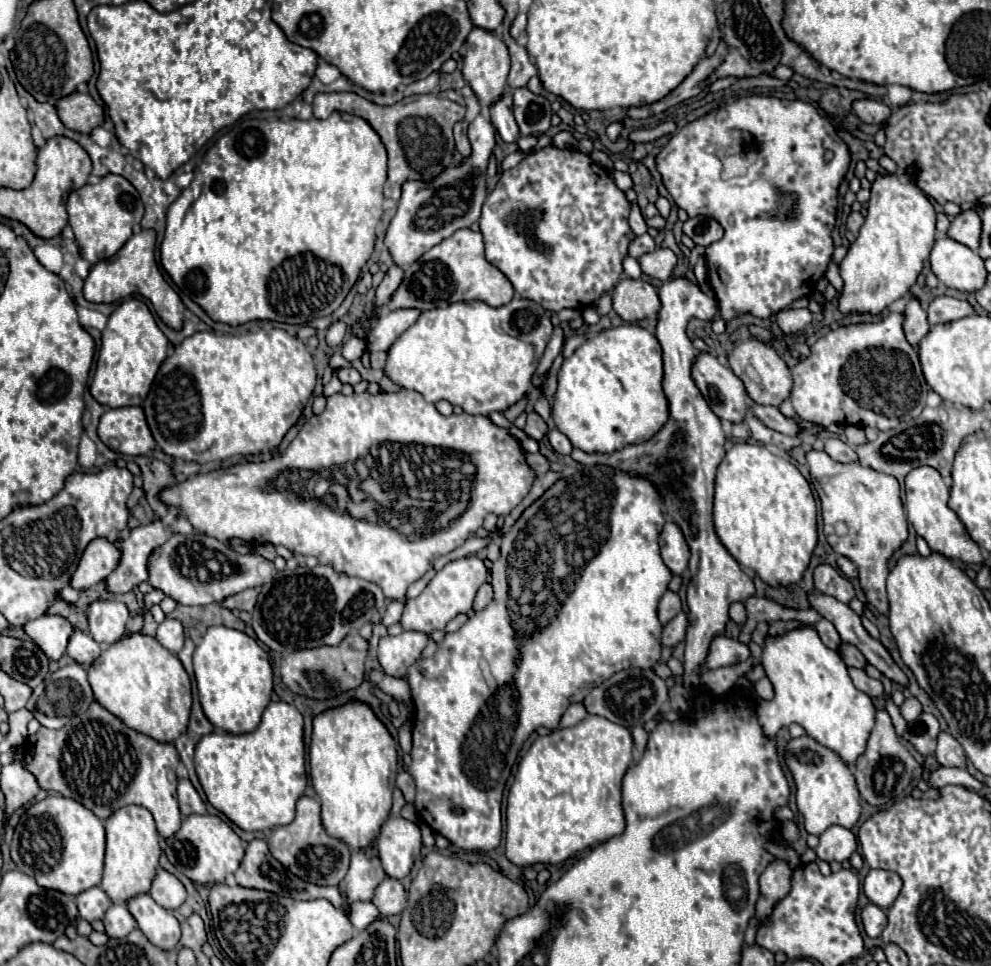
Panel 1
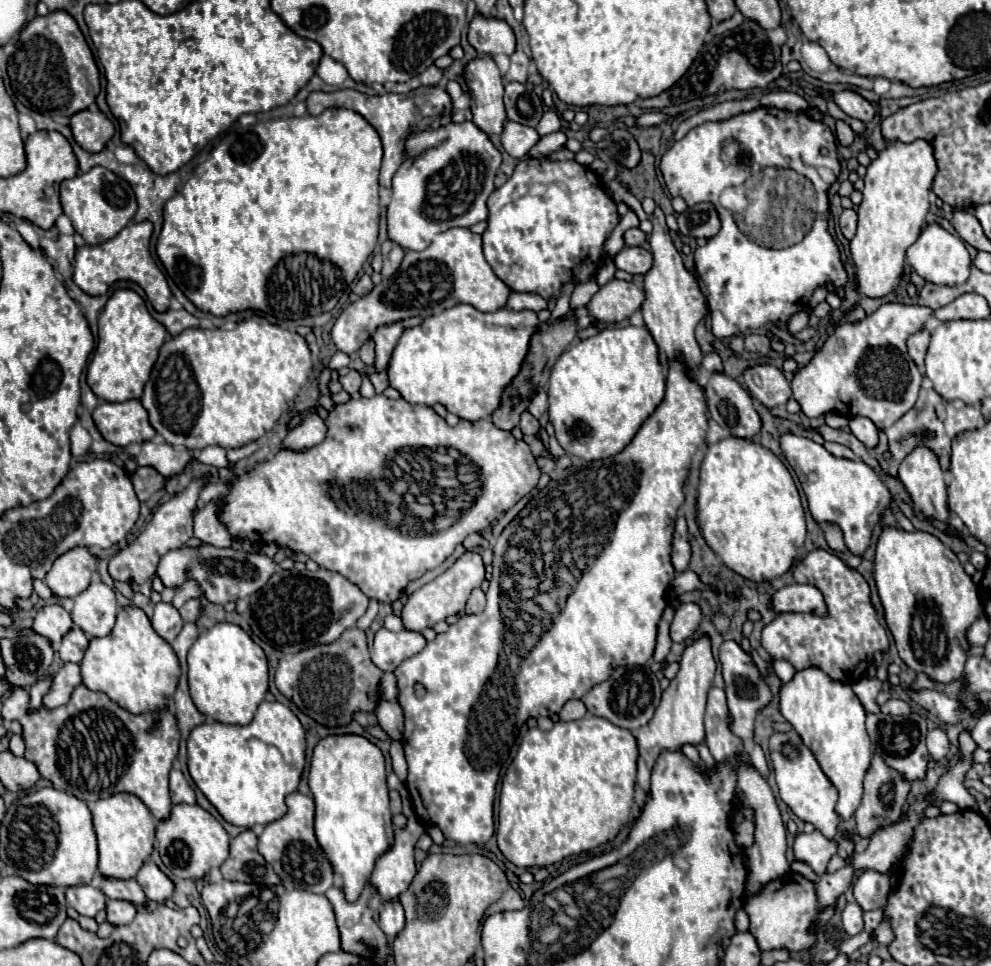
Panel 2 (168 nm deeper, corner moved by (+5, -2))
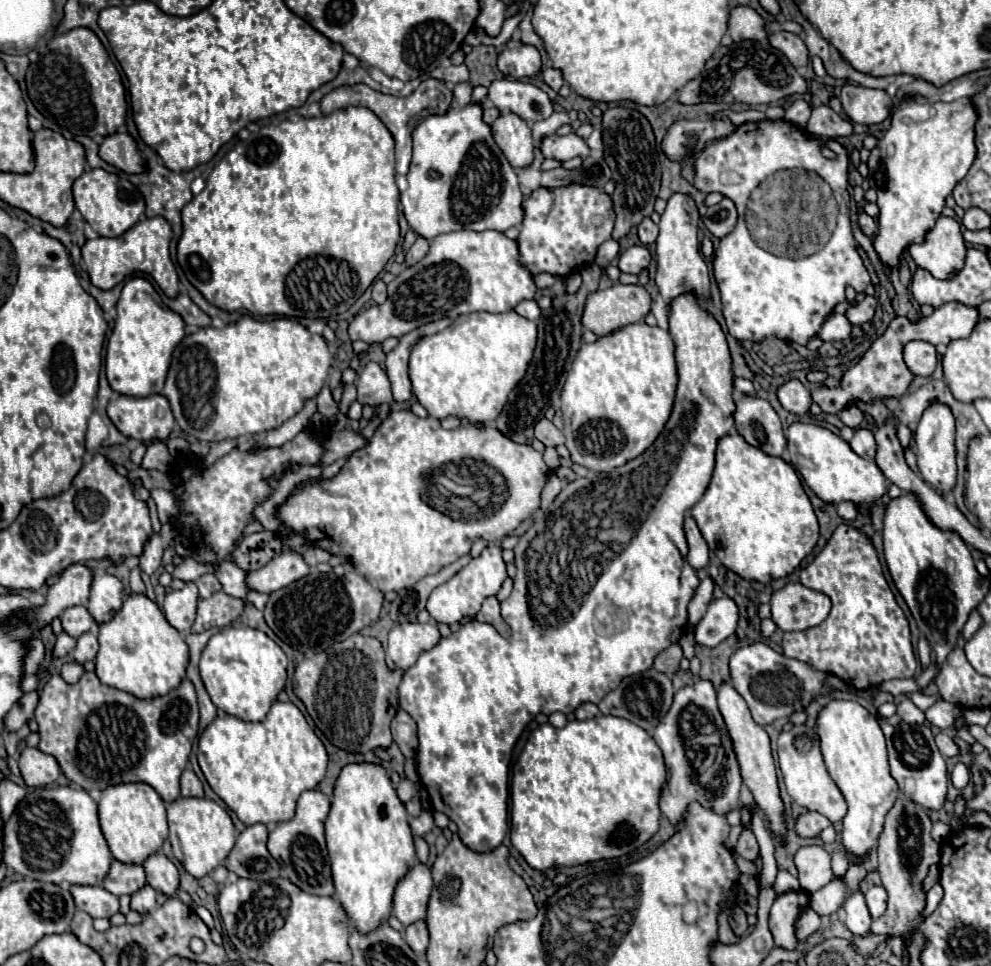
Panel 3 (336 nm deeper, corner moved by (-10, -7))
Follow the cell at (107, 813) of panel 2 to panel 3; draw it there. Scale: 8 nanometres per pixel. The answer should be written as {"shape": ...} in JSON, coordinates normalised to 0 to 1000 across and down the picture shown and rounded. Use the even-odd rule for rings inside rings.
{"shape":[[[144,810],[116,812],[106,816],[100,828],[100,849],[114,888],[122,892],[142,894],[148,886],[160,882],[169,867],[166,830],[150,812]]]}

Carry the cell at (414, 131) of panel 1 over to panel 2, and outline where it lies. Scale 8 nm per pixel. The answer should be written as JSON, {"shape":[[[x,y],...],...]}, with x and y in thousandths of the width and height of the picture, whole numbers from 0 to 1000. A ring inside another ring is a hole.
{"shape":[[[443,89],[423,90],[411,97],[392,96],[385,98],[385,100],[381,100],[381,98],[373,100],[373,98],[367,98],[367,96],[355,94],[355,92],[345,92],[345,94],[335,94],[335,96],[317,94],[309,102],[313,119],[323,119],[327,113],[333,113],[333,111],[347,111],[347,113],[363,117],[381,136],[381,140],[385,144],[385,150],[387,150],[387,165],[385,165],[385,175],[383,175],[383,192],[385,194],[394,194],[396,192],[398,179],[412,165],[410,144],[418,136],[436,134],[446,119],[454,117],[454,107],[452,106],[453,99],[451,95]]]}

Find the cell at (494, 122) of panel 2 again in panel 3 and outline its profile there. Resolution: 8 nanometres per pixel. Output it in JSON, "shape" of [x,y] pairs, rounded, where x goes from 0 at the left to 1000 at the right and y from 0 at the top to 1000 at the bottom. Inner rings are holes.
{"shape":[[[506,118],[497,128],[497,143],[518,174],[532,174],[538,168],[540,151],[536,133],[522,118]]]}

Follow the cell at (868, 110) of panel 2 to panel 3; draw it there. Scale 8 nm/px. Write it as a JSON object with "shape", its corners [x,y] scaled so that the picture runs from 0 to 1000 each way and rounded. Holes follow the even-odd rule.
{"shape":[[[853,87],[849,91],[849,110],[859,126],[877,130],[897,122],[901,114],[901,101],[893,93]]]}

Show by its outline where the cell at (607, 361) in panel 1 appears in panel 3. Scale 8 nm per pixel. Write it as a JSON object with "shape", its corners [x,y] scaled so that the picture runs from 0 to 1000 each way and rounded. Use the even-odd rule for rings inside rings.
{"shape":[[[651,333],[629,337],[584,360],[566,406],[570,462],[580,480],[617,489],[661,458],[679,422],[683,402],[679,364],[677,346]]]}

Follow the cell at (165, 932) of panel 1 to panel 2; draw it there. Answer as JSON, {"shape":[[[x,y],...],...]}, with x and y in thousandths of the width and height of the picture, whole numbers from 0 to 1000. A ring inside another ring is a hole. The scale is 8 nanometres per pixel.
{"shape":[[[101,908],[101,920],[105,922],[105,927],[109,931],[123,931],[123,933],[131,933],[135,939],[147,939],[147,927],[141,920],[141,916],[137,914],[137,910],[133,912],[109,912],[105,908]]]}

